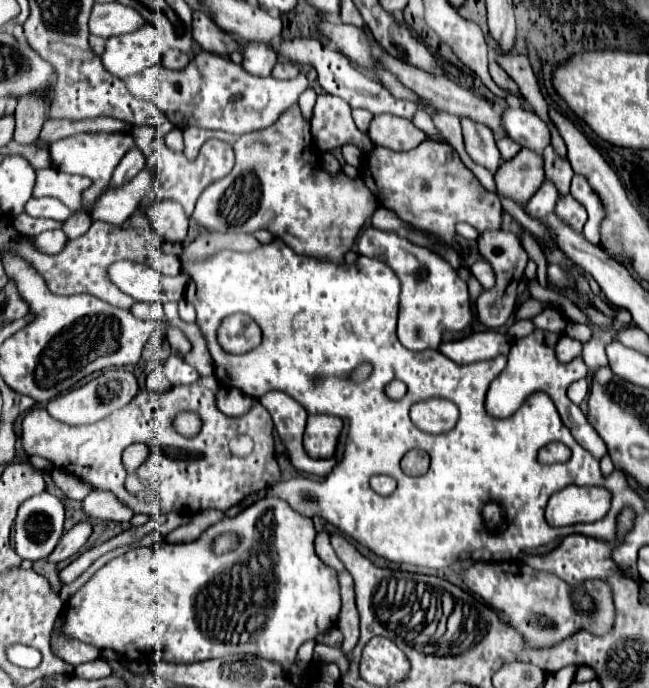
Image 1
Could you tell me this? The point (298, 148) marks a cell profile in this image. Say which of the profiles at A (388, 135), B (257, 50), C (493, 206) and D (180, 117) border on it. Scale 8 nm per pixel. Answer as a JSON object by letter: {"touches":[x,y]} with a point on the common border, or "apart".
{"A":"apart","B":"apart","C":{"touches":[369,189]},"D":{"touches":[241,133]}}

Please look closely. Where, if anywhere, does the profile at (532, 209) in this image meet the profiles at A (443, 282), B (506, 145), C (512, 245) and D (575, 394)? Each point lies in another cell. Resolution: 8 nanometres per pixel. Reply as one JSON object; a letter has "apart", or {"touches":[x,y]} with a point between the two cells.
{"A":"apart","B":"apart","C":"apart","D":"apart"}

